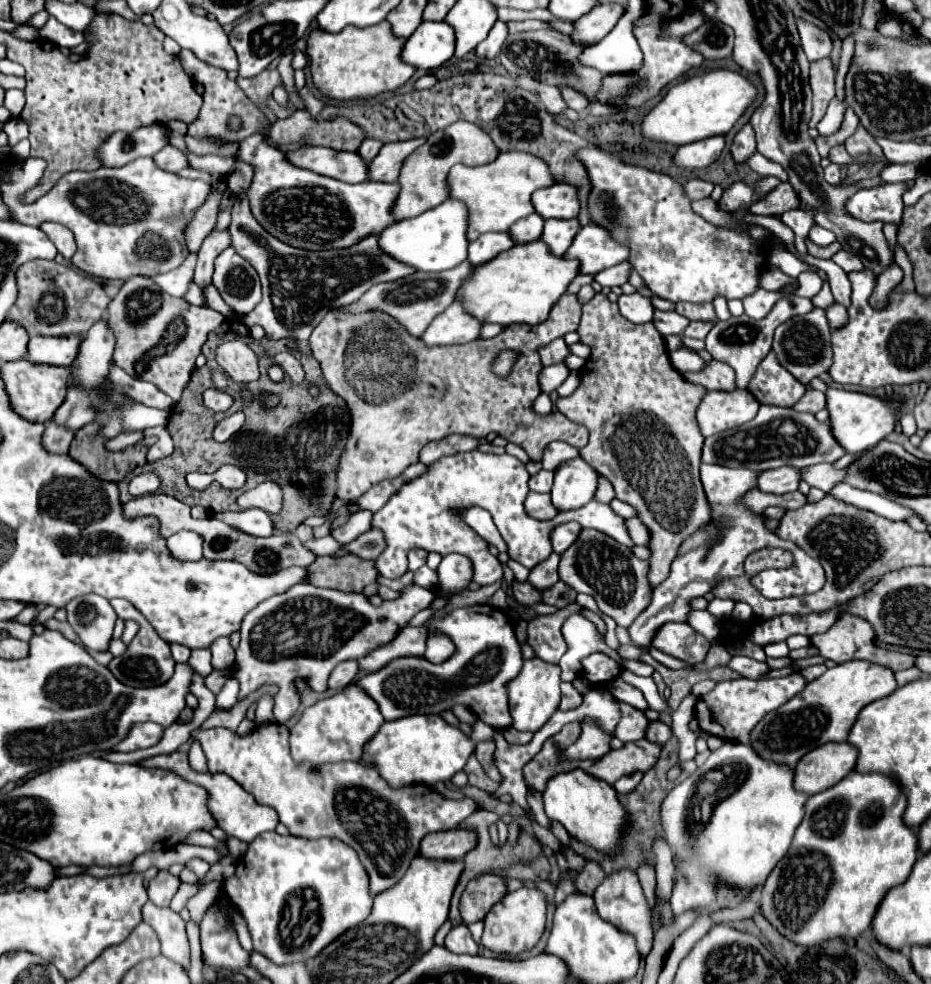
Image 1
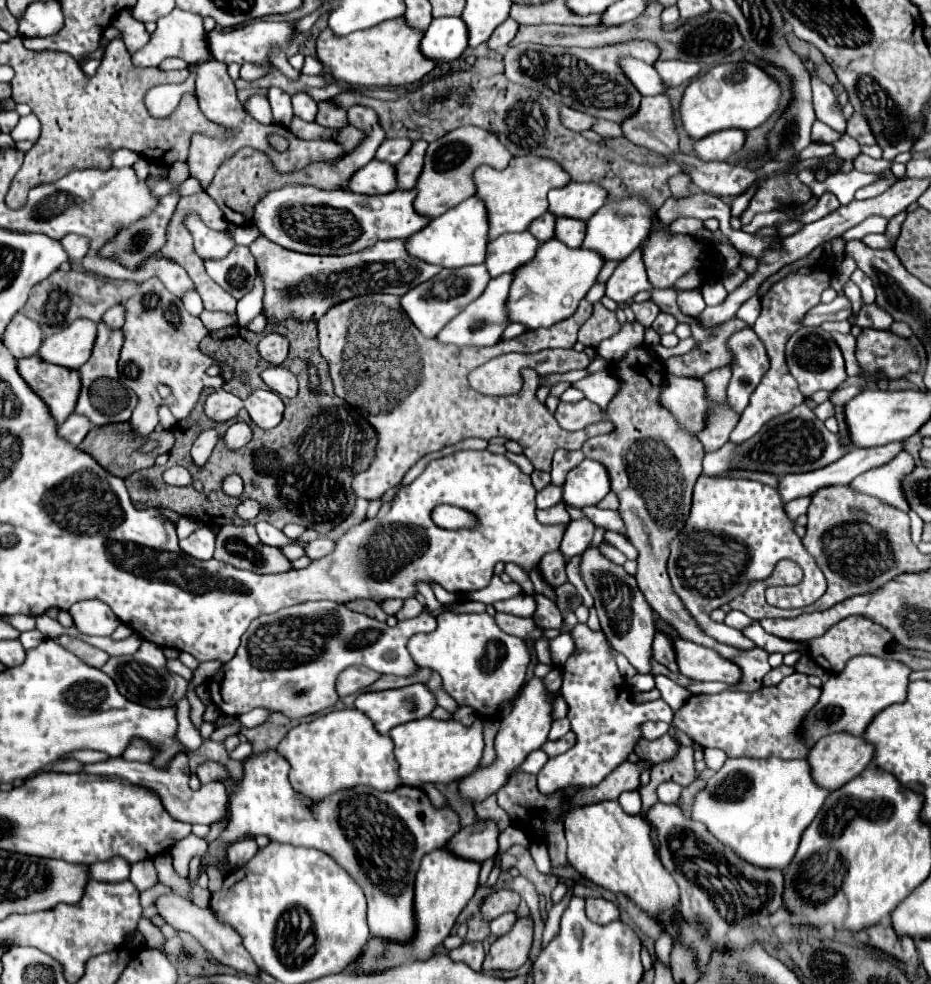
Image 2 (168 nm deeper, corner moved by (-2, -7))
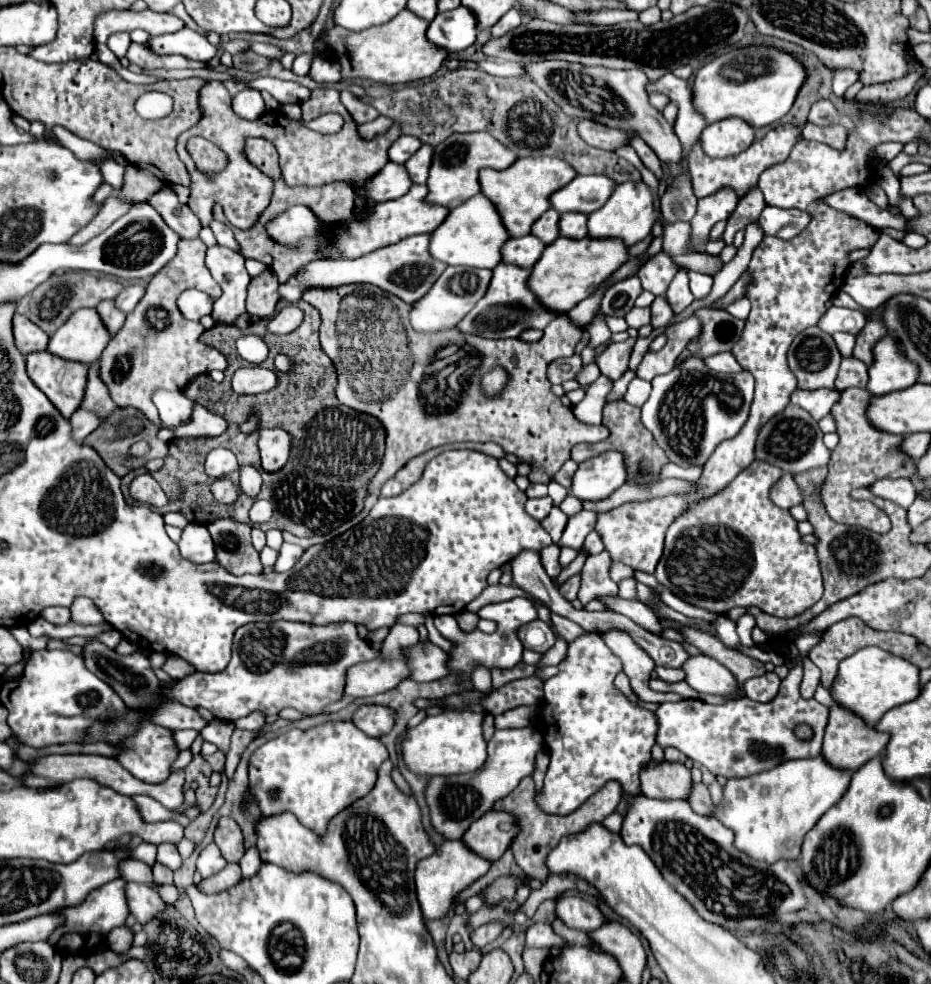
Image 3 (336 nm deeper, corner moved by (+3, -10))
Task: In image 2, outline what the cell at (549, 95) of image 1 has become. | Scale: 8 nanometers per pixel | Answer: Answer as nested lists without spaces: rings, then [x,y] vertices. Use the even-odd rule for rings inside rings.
[[[561,107],[561,113],[563,113],[563,125],[567,129],[573,129],[573,131],[587,131],[595,125],[595,119],[581,113],[581,111],[575,111],[571,107]]]

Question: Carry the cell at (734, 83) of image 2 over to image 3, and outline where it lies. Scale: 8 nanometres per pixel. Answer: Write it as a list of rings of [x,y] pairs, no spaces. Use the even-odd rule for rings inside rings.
[[[746,46],[746,48],[738,48],[718,56],[698,70],[692,84],[692,102],[698,114],[706,118],[706,124],[714,124],[724,118],[742,118],[750,126],[762,128],[778,122],[782,116],[788,114],[804,78],[806,78],[804,68],[790,54],[776,48],[766,48],[766,46]]]

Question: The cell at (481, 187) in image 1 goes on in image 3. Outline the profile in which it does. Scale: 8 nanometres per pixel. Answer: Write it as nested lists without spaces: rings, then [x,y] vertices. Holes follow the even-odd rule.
[[[550,156],[518,158],[510,168],[502,172],[492,168],[482,168],[480,188],[482,188],[482,194],[496,206],[508,236],[520,238],[530,234],[530,228],[538,220],[538,216],[542,216],[550,208],[548,196],[558,188],[564,188],[574,178],[576,178],[574,168],[560,158],[550,158]]]

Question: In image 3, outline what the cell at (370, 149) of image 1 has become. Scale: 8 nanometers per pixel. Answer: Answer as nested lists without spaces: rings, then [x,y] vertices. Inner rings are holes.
[[[400,136],[388,150],[388,158],[390,162],[396,162],[396,164],[404,164],[418,148],[422,146],[422,142],[414,136]]]

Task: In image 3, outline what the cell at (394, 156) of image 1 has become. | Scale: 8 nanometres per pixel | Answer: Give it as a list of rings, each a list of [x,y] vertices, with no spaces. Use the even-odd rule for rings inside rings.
[[[422,144],[422,150],[418,150],[418,154],[414,154],[414,158],[410,158],[410,162],[404,164],[414,184],[424,184],[426,182],[428,168],[430,168],[430,162],[432,162],[432,152],[434,152],[432,146]]]

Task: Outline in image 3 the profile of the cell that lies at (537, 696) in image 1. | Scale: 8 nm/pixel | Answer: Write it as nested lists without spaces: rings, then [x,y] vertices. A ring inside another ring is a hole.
[[[532,726],[496,730],[488,742],[488,758],[480,770],[462,776],[430,778],[426,788],[426,802],[430,806],[432,826],[448,840],[460,840],[474,820],[484,816],[496,800],[508,796],[524,776],[532,774],[536,752],[542,746],[542,734]]]

